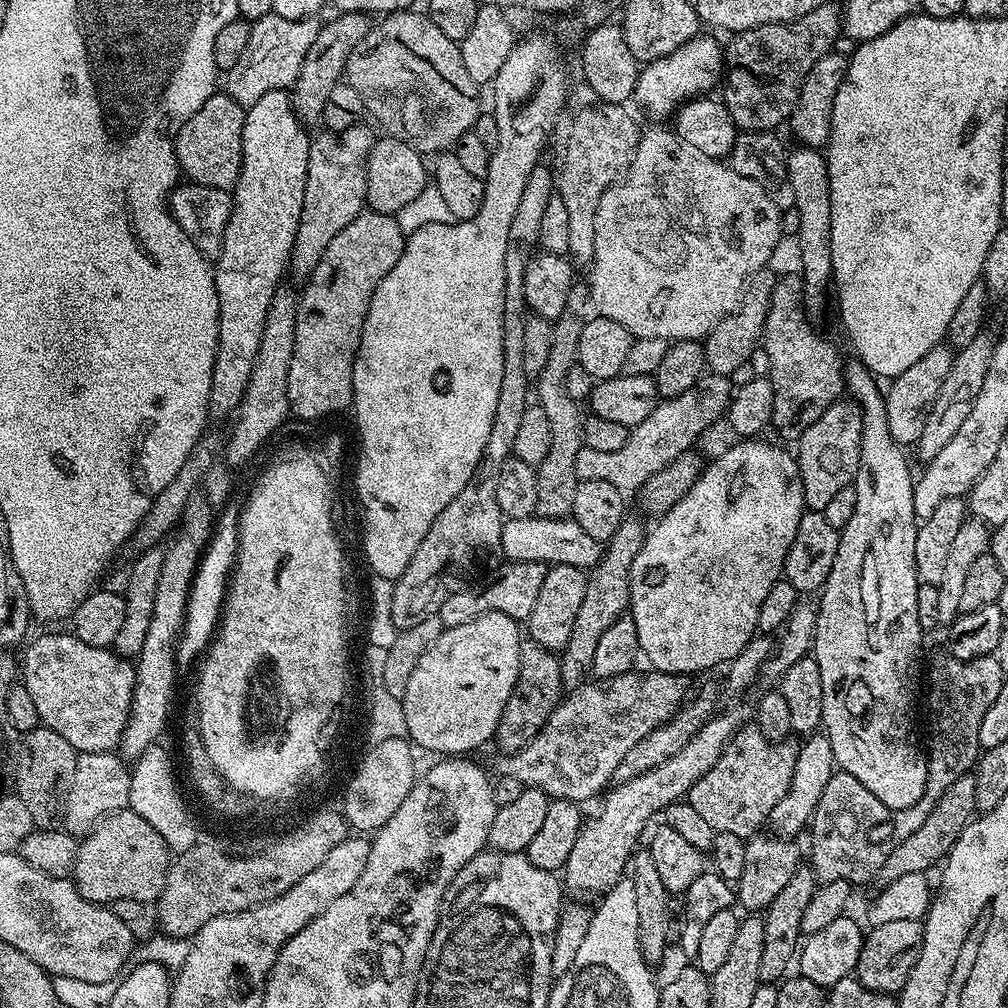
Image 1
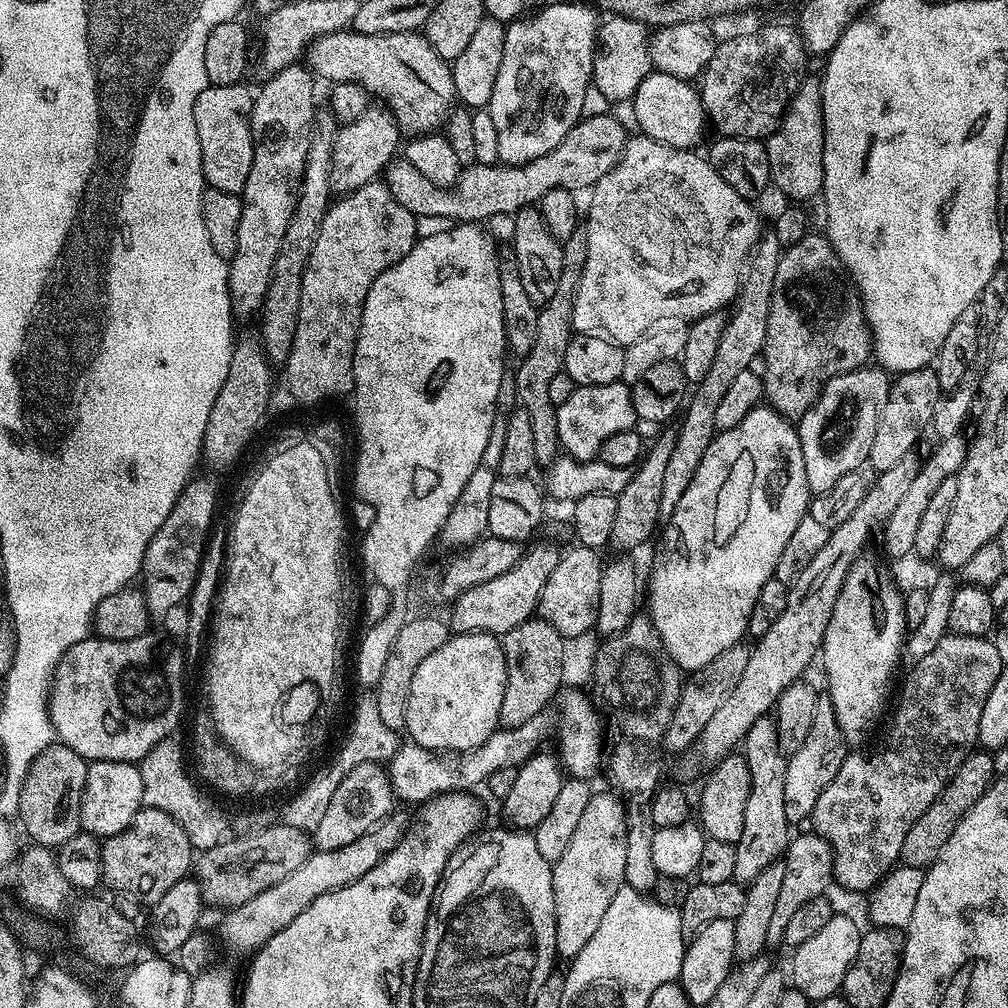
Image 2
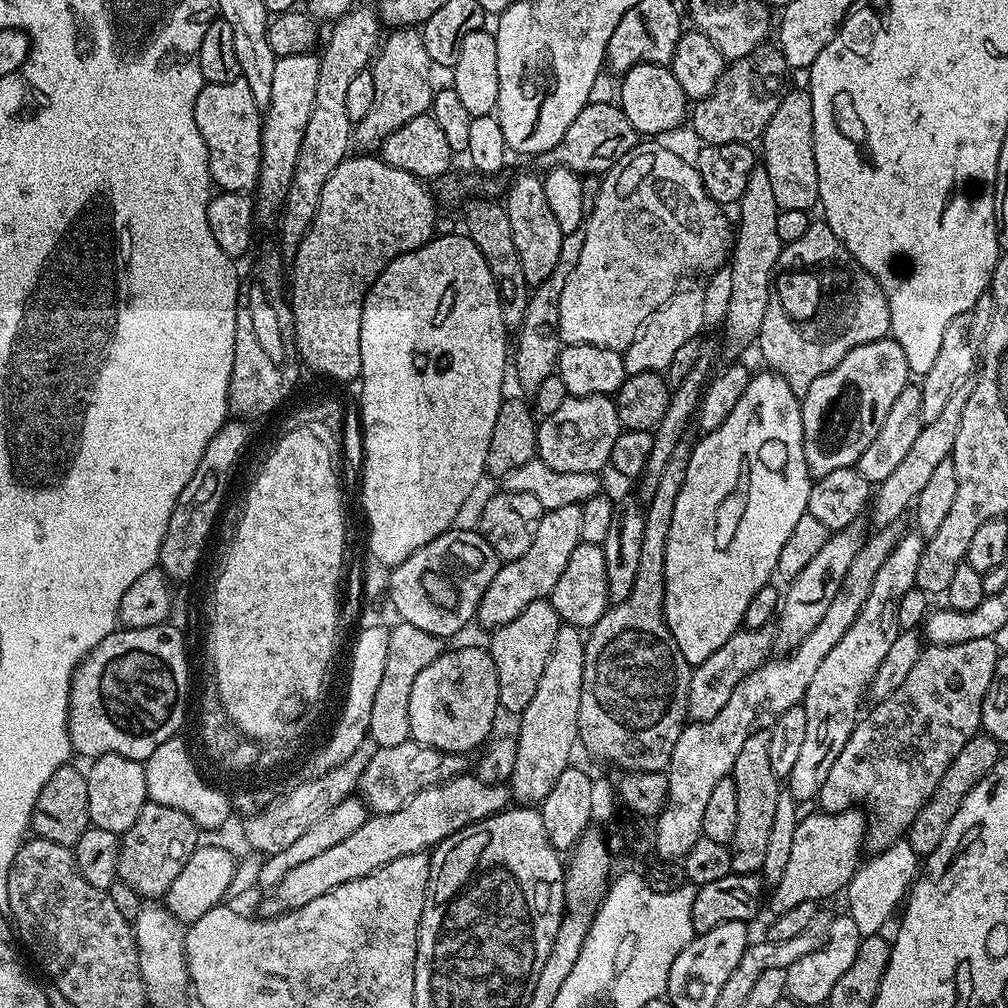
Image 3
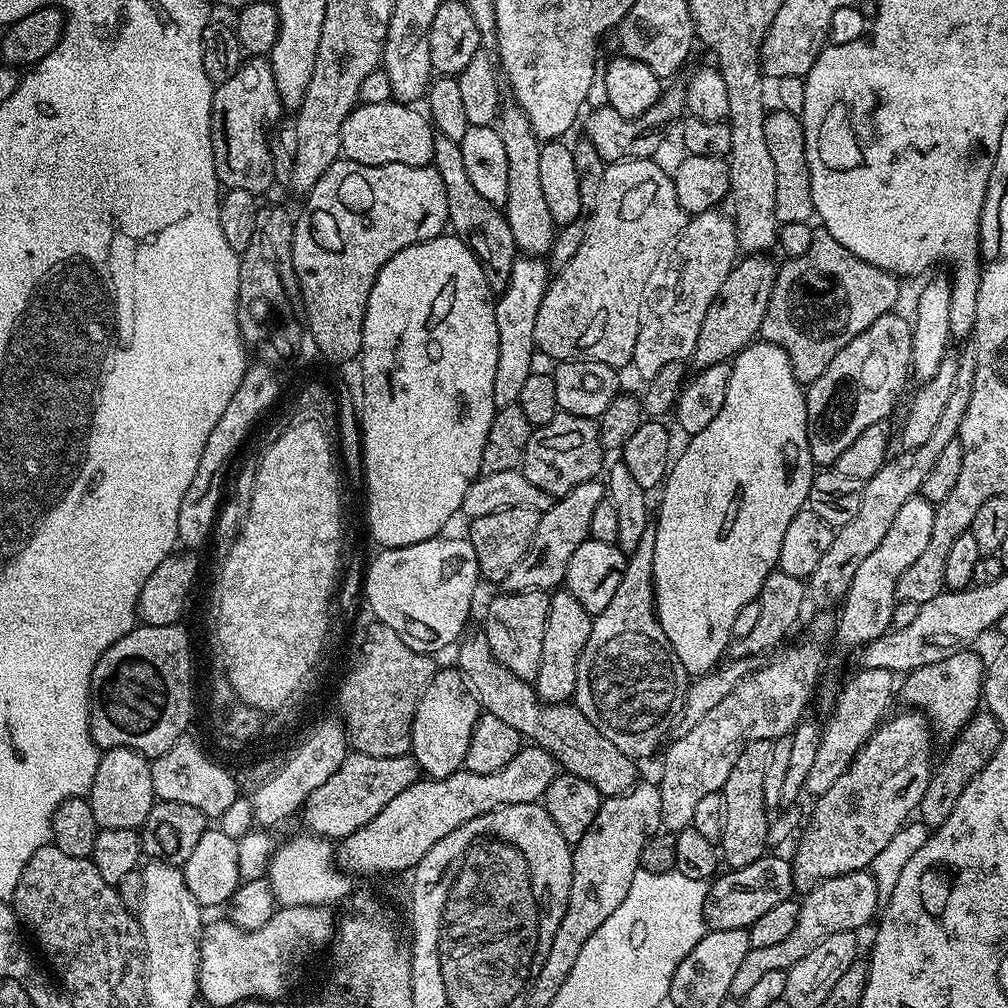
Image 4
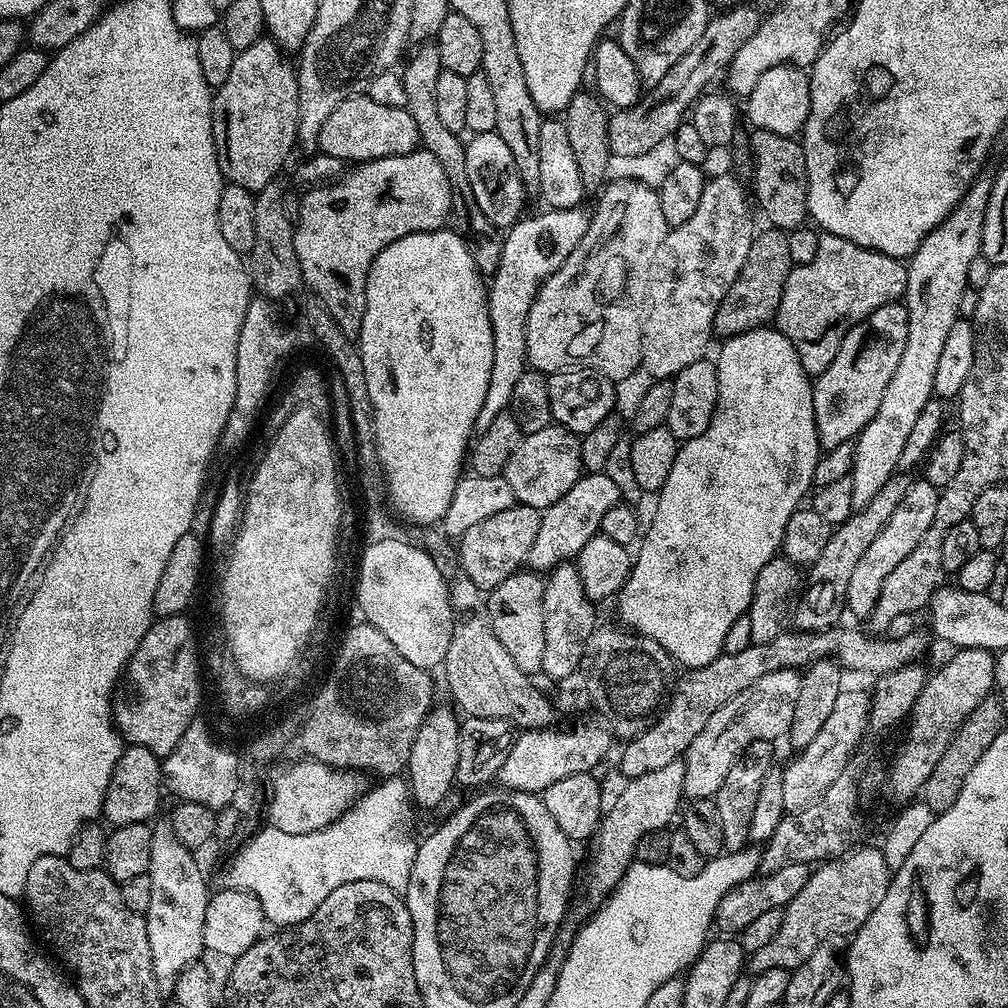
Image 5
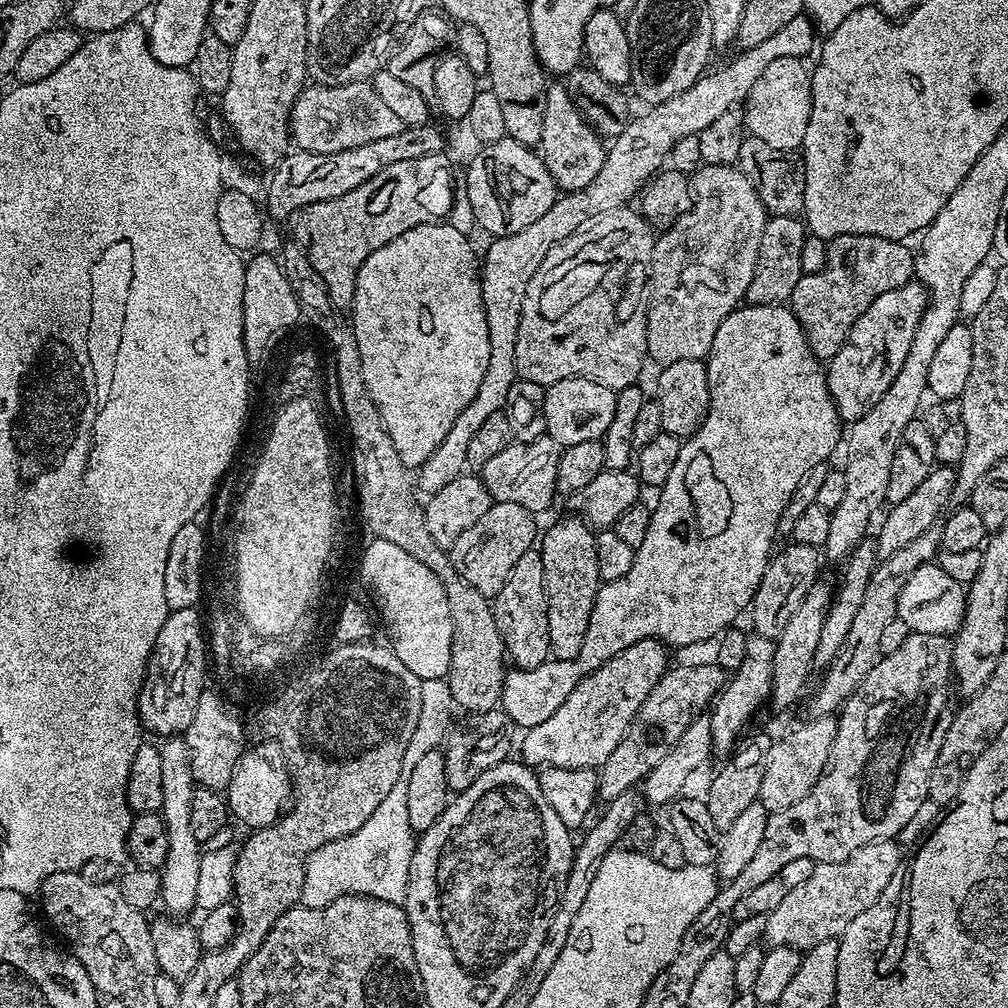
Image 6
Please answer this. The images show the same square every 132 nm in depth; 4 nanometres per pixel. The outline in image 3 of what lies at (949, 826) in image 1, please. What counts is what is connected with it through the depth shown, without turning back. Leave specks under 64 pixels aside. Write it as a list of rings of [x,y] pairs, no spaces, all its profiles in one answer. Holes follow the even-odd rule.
[[[987,734],[972,736],[970,742],[966,742],[962,750],[958,750],[954,762],[946,766],[946,774],[942,774],[942,782],[938,782],[938,790],[930,794],[926,806],[918,810],[918,818],[914,818],[914,822],[908,827],[906,840],[920,858],[926,858],[934,850],[938,850],[938,842],[942,842],[942,837],[946,835],[954,814],[958,814],[958,806],[966,802],[966,794],[970,794],[970,790],[974,790],[974,786],[978,786],[978,782],[986,778],[986,774],[999,762],[1001,755],[1002,745]]]

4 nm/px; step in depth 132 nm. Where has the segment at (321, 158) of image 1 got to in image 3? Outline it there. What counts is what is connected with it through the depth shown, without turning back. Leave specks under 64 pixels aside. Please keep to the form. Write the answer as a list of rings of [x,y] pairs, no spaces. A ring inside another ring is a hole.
[[[419,27],[389,31],[370,70],[374,74],[374,110],[370,110],[366,118],[355,121],[354,124],[355,143],[360,143],[364,150],[379,149],[380,141],[394,134],[398,126],[406,126],[406,122],[425,115],[432,107],[434,95],[434,87],[428,81],[428,75],[434,72],[434,65],[426,54]]]

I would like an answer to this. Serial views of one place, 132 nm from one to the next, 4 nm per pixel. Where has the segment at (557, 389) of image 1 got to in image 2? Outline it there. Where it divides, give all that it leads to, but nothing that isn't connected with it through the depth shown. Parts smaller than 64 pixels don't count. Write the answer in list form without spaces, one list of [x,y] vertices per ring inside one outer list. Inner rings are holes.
[[[577,230],[569,240],[563,241],[562,247],[562,278],[558,278],[558,290],[554,290],[554,298],[550,298],[540,308],[538,314],[538,339],[534,342],[534,350],[526,354],[514,369],[516,377],[516,399],[519,407],[530,414],[530,426],[534,429],[534,458],[537,465],[550,466],[562,449],[558,438],[558,405],[550,402],[550,382],[554,374],[563,372],[566,346],[570,346],[574,335],[572,319],[574,318],[574,302],[576,288],[582,278],[582,270],[586,266],[586,250],[588,237],[583,231]]]

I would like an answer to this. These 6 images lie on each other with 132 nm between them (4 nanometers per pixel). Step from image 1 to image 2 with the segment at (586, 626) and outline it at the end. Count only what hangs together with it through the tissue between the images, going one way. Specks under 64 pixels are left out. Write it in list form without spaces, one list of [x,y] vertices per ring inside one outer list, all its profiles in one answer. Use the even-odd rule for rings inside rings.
[[[668,427],[663,429],[665,432],[653,444],[651,441],[650,447],[643,453],[638,467],[632,472],[630,482],[626,482],[626,486],[622,486],[622,490],[615,497],[618,502],[618,511],[614,513],[614,530],[610,544],[613,549],[616,547],[620,551],[617,553],[628,554],[631,548],[642,547],[651,538],[656,523],[658,523],[657,528],[661,523],[662,481],[666,475],[666,465],[676,441],[676,428]]]

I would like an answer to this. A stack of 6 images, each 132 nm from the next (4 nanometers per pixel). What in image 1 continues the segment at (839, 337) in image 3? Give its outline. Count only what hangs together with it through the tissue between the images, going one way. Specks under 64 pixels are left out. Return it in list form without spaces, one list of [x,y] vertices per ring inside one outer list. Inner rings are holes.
[[[799,275],[780,276],[776,285],[772,287],[772,297],[770,306],[766,314],[766,326],[764,327],[764,338],[762,341],[762,352],[768,355],[767,379],[772,382],[774,390],[774,410],[772,411],[771,427],[777,428],[784,436],[799,438],[833,402],[841,399],[844,387],[844,366],[845,361],[840,360],[840,352],[831,344],[824,340],[824,336],[815,328],[810,319],[808,309],[804,305],[804,281]]]

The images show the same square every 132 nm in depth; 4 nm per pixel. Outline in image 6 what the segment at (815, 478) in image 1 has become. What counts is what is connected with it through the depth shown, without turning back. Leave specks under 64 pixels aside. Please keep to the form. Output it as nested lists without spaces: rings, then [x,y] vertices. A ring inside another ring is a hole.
[[[913,282],[898,286],[898,290],[886,290],[886,294],[874,298],[866,314],[854,322],[842,350],[838,350],[836,357],[826,364],[828,392],[841,421],[862,418],[874,407],[878,398],[890,390],[890,382],[898,378],[898,370],[902,370],[902,362],[906,362],[910,342],[914,342],[914,332],[918,330],[918,322],[924,317],[927,305],[927,288]]]

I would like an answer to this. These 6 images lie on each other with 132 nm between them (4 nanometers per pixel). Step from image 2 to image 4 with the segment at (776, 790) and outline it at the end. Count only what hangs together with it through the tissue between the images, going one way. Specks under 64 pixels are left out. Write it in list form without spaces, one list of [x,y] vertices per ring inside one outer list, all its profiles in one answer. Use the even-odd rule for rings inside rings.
[[[755,740],[746,745],[738,754],[738,762],[730,770],[730,778],[726,778],[722,789],[726,802],[726,830],[722,830],[722,838],[718,841],[722,860],[729,869],[750,866],[750,862],[758,862],[768,851],[768,821],[770,806],[766,802],[766,766],[772,757],[772,744],[767,740]]]

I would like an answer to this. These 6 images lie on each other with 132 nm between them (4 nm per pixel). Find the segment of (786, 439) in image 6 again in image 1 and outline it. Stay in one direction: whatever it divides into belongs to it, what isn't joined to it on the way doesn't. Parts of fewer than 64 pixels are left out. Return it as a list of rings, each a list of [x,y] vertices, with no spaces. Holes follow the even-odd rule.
[[[744,438],[740,444],[732,444],[717,460],[709,459],[705,470],[690,486],[690,490],[668,512],[663,513],[651,525],[650,531],[642,542],[642,550],[638,550],[638,558],[634,558],[634,566],[630,570],[630,615],[634,626],[638,626],[638,642],[643,659],[649,660],[651,667],[657,672],[675,672],[677,674],[693,674],[704,672],[707,668],[727,665],[757,635],[758,610],[762,610],[762,601],[770,594],[770,586],[781,579],[784,571],[784,559],[790,550],[790,542],[794,542],[794,534],[798,530],[798,522],[804,517],[804,495],[802,494],[802,478],[800,467],[796,465],[795,455],[776,444],[767,444],[764,438]]]

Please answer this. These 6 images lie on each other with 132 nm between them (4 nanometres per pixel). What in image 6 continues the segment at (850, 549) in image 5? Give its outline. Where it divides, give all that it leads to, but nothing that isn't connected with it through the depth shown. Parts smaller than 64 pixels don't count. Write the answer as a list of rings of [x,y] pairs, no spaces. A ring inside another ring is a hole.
[[[818,582],[806,594],[802,606],[786,622],[786,630],[775,639],[776,649],[772,665],[772,694],[770,697],[771,707],[788,708],[800,696],[800,691],[804,688],[804,683],[808,680],[808,675],[814,672],[814,650],[818,650],[818,638],[822,638],[822,626],[826,622],[826,616],[832,606],[834,599],[834,588],[830,583]]]

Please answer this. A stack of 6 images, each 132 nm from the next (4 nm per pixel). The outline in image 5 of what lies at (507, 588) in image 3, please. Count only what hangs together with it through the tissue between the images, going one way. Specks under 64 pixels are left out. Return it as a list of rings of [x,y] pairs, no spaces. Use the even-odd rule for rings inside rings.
[[[589,472],[581,475],[580,480],[574,482],[574,486],[570,486],[570,490],[566,490],[566,494],[558,498],[558,502],[554,502],[554,506],[541,511],[538,538],[534,538],[534,546],[530,546],[530,554],[526,561],[527,567],[544,574],[558,564],[571,561],[582,550],[582,546],[586,546],[586,542],[590,542],[590,538],[594,538],[600,532],[602,517],[608,513],[610,506],[621,503],[621,500],[618,486],[614,486],[612,479],[603,472]]]

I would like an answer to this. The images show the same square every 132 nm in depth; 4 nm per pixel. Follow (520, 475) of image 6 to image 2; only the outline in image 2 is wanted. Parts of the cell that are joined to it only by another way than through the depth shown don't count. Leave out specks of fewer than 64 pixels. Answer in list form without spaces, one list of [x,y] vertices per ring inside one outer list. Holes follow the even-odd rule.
[[[620,380],[602,386],[578,386],[566,402],[558,405],[556,417],[561,449],[576,460],[597,459],[602,442],[610,434],[633,430],[638,424],[631,387]]]

